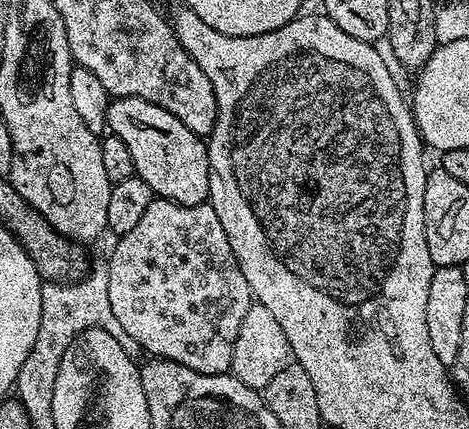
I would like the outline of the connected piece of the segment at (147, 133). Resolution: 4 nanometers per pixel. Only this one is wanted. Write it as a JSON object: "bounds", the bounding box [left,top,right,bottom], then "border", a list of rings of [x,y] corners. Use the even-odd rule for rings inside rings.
{"bounds":[108,97,210,205],"border":[[[118,97],[108,103],[108,129],[111,136],[122,139],[134,159],[136,176],[152,188],[157,198],[166,201],[177,201],[179,205],[202,205],[208,201],[210,191],[210,163],[208,162],[208,147],[205,138],[199,133],[190,131],[182,119],[170,115],[162,107],[137,97]]]}

